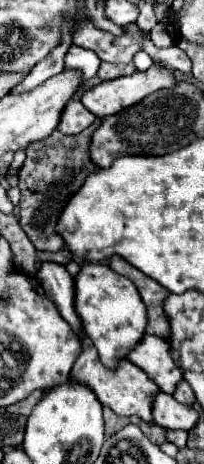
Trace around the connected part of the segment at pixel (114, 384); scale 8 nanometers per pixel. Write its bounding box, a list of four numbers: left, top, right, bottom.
[70,345,160,421]

